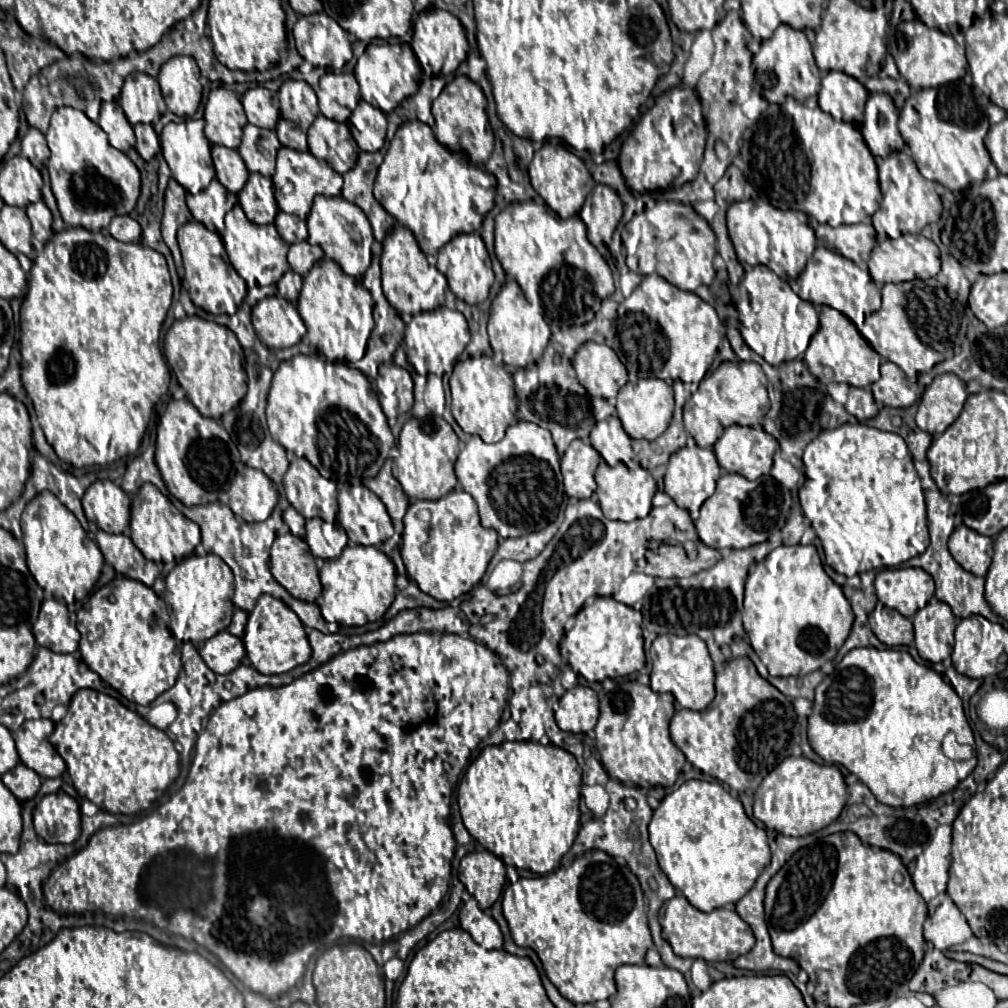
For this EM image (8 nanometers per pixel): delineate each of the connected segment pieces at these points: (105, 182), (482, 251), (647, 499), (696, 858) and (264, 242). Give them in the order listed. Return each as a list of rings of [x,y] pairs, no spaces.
[[[56,107],[56,111],[52,113],[50,129],[46,133],[46,141],[52,153],[48,161],[50,183],[66,225],[72,225],[72,227],[78,225],[90,231],[100,231],[108,227],[112,217],[130,215],[134,211],[136,199],[140,195],[140,173],[136,165],[122,151],[114,149],[108,143],[108,135],[94,121],[90,121],[82,111],[74,107]]]
[[[462,233],[462,235],[456,235],[452,241],[448,241],[438,253],[436,267],[440,273],[446,275],[452,293],[458,299],[466,301],[468,305],[482,303],[488,297],[490,287],[494,283],[494,271],[492,271],[490,255],[488,255],[486,245],[478,233]]]
[[[600,461],[598,469],[596,469],[596,483],[598,483],[598,489],[596,489],[598,503],[602,507],[602,513],[608,519],[634,521],[634,519],[642,519],[650,513],[652,497],[656,493],[656,481],[646,469],[638,467],[632,471],[626,465],[610,467],[610,465],[606,465],[606,461]]]
[[[684,781],[676,791],[666,795],[648,825],[650,845],[656,851],[658,865],[682,895],[700,911],[714,911],[728,903],[738,903],[756,883],[762,869],[770,863],[770,847],[766,831],[758,829],[744,813],[740,799],[732,797],[720,783]]]
[[[238,203],[230,209],[230,213],[226,213],[226,229],[222,235],[222,243],[226,247],[232,267],[246,281],[248,287],[252,287],[252,281],[254,285],[274,285],[286,271],[290,271],[290,265],[286,261],[290,245],[282,241],[274,225],[256,225],[248,221]]]

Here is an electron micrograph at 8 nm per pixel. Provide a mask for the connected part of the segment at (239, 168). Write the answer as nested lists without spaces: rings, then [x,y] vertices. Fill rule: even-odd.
[[[212,145],[212,159],[216,167],[216,179],[230,193],[240,193],[248,181],[248,169],[238,151],[222,145]]]

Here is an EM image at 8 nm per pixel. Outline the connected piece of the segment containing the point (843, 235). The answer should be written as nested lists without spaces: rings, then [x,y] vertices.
[[[868,223],[840,225],[836,229],[836,241],[834,241],[836,251],[846,259],[854,261],[856,265],[868,261],[874,243],[876,243],[876,231]]]

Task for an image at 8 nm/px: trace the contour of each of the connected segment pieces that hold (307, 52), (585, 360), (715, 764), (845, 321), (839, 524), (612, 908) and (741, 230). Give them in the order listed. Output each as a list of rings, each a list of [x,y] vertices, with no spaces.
[[[326,13],[304,15],[294,25],[298,53],[328,71],[340,71],[352,59],[352,43],[348,33]]]
[[[592,341],[584,343],[576,351],[572,365],[576,369],[580,385],[592,397],[612,399],[628,381],[626,367],[618,361],[618,355],[608,345]]]
[[[738,657],[728,661],[726,669],[716,675],[716,697],[708,709],[696,713],[688,709],[680,709],[674,713],[670,721],[670,737],[674,745],[686,755],[686,759],[706,775],[716,777],[726,783],[730,789],[754,791],[762,779],[774,769],[780,761],[792,755],[796,747],[796,713],[792,701],[782,695],[774,685],[762,679],[748,657]]]
[[[826,305],[822,307],[820,329],[814,333],[804,353],[804,361],[808,363],[808,369],[816,379],[824,383],[837,382],[847,383],[852,387],[868,387],[880,379],[878,367],[883,360],[888,361],[880,353],[874,353],[874,349],[870,349],[868,341],[858,333],[858,329],[848,317]]]
[[[844,423],[836,429],[822,431],[810,441],[802,461],[806,465],[806,483],[800,489],[800,505],[822,541],[826,563],[836,573],[854,577],[870,569],[898,567],[926,551],[930,539],[924,491],[910,451],[900,435],[864,423]]]
[[[598,849],[586,851],[568,867],[560,867],[548,875],[518,879],[506,887],[502,895],[502,907],[514,943],[534,949],[542,961],[546,977],[556,985],[562,997],[576,1005],[614,997],[614,971],[624,963],[644,963],[644,955],[652,945],[644,895],[638,879],[630,871],[626,873],[624,867]]]
[[[767,199],[732,203],[726,219],[738,261],[748,265],[766,265],[784,280],[797,279],[816,249],[816,235],[808,223],[808,215],[802,211],[780,211],[770,205]]]

